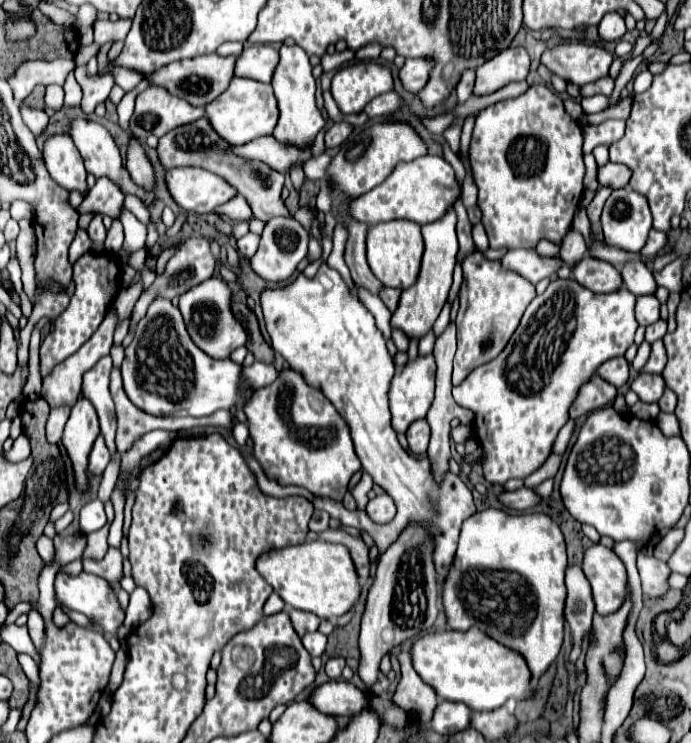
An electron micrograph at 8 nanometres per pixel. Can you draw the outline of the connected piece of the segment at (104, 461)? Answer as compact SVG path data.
M99 436L93 444L93 450L91 450L91 456L89 456L89 472L91 474L103 474L105 466L109 464L111 460L111 454L109 454L109 448L105 444L105 438Z

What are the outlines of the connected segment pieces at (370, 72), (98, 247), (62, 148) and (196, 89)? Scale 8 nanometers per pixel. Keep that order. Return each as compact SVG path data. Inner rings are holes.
M357 62L341 68L331 82L331 94L345 114L357 114L369 100L393 90L389 68L375 62Z
M99 214L91 220L87 232L89 232L89 238L93 240L93 250L91 250L91 252L103 254L103 252L105 252L105 236L107 236L107 230L105 230L105 226L103 226Z
M53 134L43 144L43 160L51 178L65 190L81 190L87 194L85 176L87 170L81 162L81 154L69 134Z
M207 54L207 56L197 56L191 60L181 60L173 62L153 74L149 74L149 80L153 84L165 86L171 94L177 94L179 98L185 98L193 106L207 106L213 102L221 92L227 90L231 80L235 78L235 62L237 56L219 56L219 54Z

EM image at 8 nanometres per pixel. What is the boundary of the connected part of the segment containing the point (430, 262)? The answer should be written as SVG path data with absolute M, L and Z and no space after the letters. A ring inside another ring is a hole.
M449 210L449 214L445 214L445 218L425 224L423 226L423 240L425 240L425 254L423 254L423 262L421 262L421 274L415 282L413 288L403 290L401 292L401 300L397 310L391 316L391 328L399 328L405 332L405 336L409 340L421 340L435 324L437 316L441 314L445 302L447 302L447 294L453 282L453 268L455 268L455 256L457 256L457 236L455 236L455 210Z

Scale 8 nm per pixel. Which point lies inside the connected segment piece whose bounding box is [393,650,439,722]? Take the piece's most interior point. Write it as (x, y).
(418, 697)

